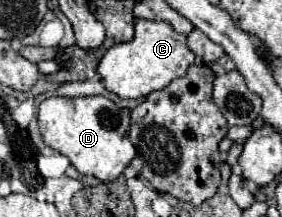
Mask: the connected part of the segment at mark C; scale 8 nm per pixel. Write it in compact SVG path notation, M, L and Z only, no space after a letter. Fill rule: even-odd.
M137 19L135 37L129 43L113 45L103 55L97 73L111 93L123 99L139 99L147 97L151 91L167 87L177 77L185 77L189 65L193 63L195 53L187 47L187 35L175 31L167 21Z

